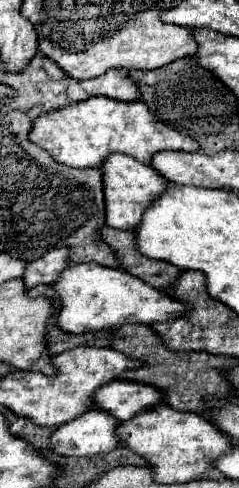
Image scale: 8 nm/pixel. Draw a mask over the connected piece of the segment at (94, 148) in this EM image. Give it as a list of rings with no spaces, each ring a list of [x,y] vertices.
[[[88,97],[84,101],[48,111],[36,117],[28,139],[50,153],[50,157],[68,167],[100,167],[110,153],[124,153],[142,163],[164,149],[198,151],[196,141],[160,123],[142,101],[124,103],[108,97]]]

